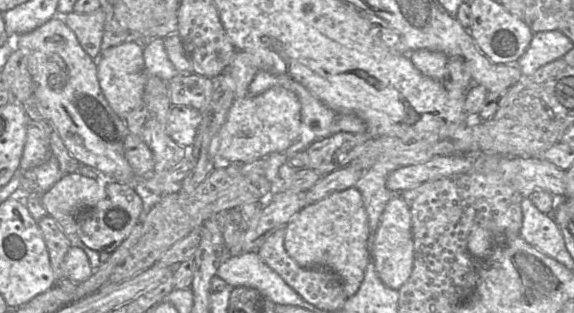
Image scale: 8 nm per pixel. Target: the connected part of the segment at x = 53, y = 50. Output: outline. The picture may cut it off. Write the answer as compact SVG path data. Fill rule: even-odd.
M51 18L31 32L18 35L18 48L30 51L28 69L33 80L33 94L40 114L57 129L70 155L81 165L94 168L107 181L117 181L129 185L142 185L153 196L162 197L167 193L179 191L181 182L191 168L191 149L188 155L174 169L168 172L152 172L148 176L135 177L131 166L124 156L124 141L129 134L125 120L110 107L100 88L97 76L97 60L92 59L81 47L75 33L60 19Z

